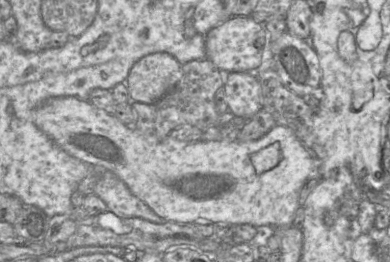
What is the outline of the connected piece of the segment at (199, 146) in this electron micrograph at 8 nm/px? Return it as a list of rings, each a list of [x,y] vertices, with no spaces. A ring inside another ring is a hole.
[[[66,96],[51,98],[40,105],[38,105],[33,112],[33,121],[36,127],[49,137],[60,148],[65,150],[71,156],[79,159],[84,163],[93,165],[94,168],[100,170],[107,170],[113,173],[118,179],[120,179],[129,190],[141,201],[143,201],[149,208],[151,208],[159,217],[163,218],[165,222],[174,222],[179,224],[192,224],[199,220],[208,220],[213,224],[227,223],[230,225],[249,224],[254,227],[260,226],[272,226],[272,227],[293,227],[295,212],[299,208],[299,196],[300,192],[307,180],[320,180],[320,172],[317,169],[317,159],[313,157],[311,152],[304,146],[304,144],[297,138],[295,133],[288,127],[282,125],[275,125],[261,138],[253,141],[195,141],[195,142],[183,142],[166,138],[156,138],[149,134],[144,134],[135,128],[131,128],[123,124],[114,115],[106,113],[104,110],[97,109],[88,100],[79,99],[77,97]],[[278,143],[280,146],[281,160],[271,170],[258,174],[252,164],[251,158],[254,154],[264,149],[265,147]]]

